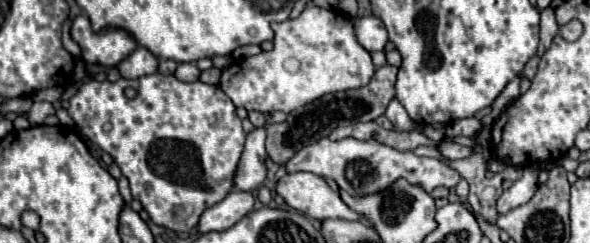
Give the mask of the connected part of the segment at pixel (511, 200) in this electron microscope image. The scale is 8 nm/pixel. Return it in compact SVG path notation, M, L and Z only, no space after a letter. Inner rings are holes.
M524 168L524 176L516 180L508 190L502 192L502 196L496 202L498 214L506 214L512 208L518 208L526 204L538 188L538 170L536 168Z

